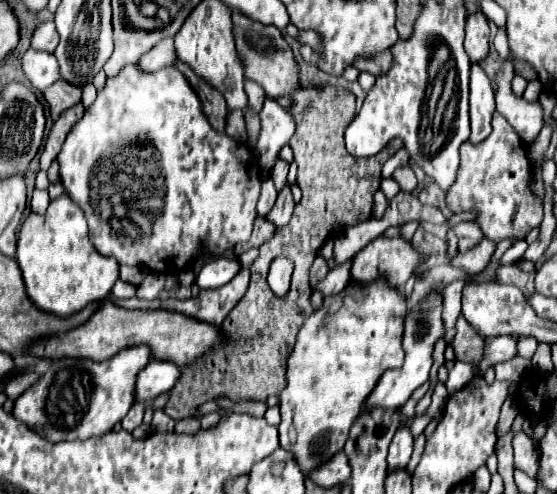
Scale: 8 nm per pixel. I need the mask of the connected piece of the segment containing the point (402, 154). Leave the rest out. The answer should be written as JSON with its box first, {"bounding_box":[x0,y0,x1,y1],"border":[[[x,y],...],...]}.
{"bounding_box":[382,149,408,177],"border":[[[400,149],[396,155],[392,155],[386,163],[384,163],[384,169],[382,169],[382,177],[392,177],[392,173],[398,169],[398,167],[408,167],[408,151],[406,149]]]}

